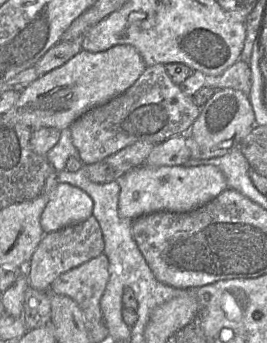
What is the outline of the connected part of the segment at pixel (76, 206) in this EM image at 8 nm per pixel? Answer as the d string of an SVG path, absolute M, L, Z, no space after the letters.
M59 182L50 193L41 214L40 224L45 233L81 223L93 214L94 202L82 189Z

